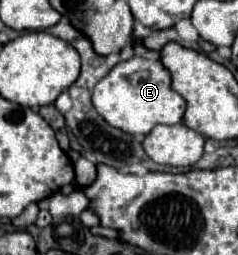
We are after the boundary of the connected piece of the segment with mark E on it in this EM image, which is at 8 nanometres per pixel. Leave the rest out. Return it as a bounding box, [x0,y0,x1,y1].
[93,57,185,135]

